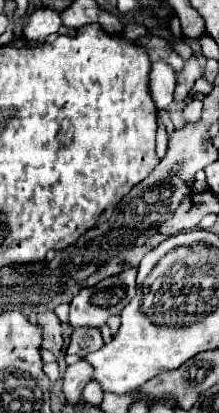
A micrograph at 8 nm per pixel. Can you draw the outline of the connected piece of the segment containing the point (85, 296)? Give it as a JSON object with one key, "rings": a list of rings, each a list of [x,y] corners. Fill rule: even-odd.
{"rings":[[[136,268],[108,276],[96,286],[82,288],[70,302],[68,322],[78,326],[104,326],[112,314],[120,314],[136,296]]]}

